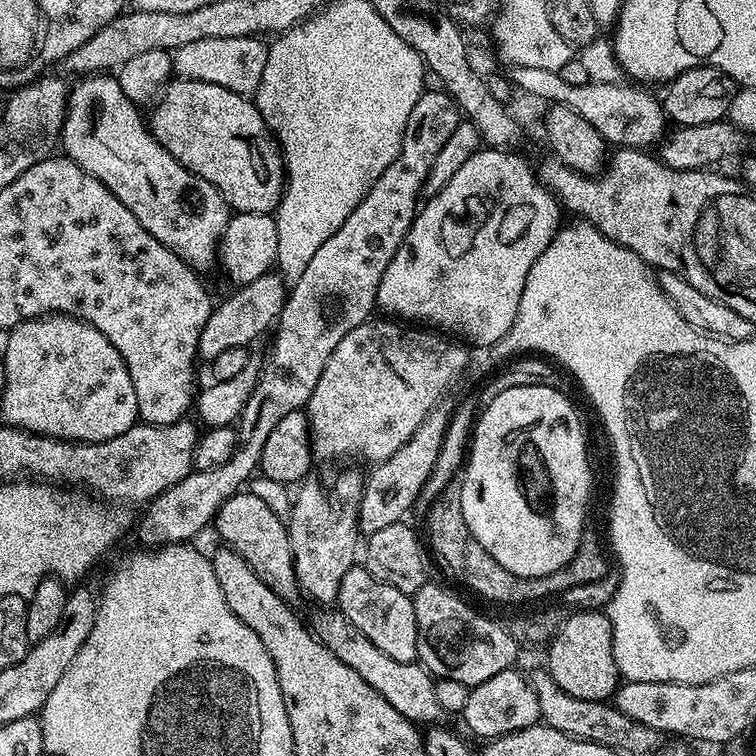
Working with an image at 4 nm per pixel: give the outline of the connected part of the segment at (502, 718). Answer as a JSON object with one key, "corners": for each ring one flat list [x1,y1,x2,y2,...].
{"corners":[[515,667,507,668,486,678,486,682,468,689,462,719,474,735,481,736,481,741,496,740,499,736,521,732,526,730,526,726,541,723,538,696,534,694,529,677,516,671]]}

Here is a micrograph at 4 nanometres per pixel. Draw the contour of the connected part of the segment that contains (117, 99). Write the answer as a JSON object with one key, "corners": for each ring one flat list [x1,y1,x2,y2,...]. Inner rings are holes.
{"corners":[[93,74,83,77,76,85,71,85,68,94,68,113,64,115,63,151,68,159,74,161,82,170,86,170,98,182,102,182,142,222,142,226,158,242,162,242,174,254,196,269,197,273,204,274,211,264,218,260,220,239,228,225,230,209,210,182,198,178,186,166,182,166,173,156,152,137,149,125,140,117,141,109,126,98,119,79,112,74]]}

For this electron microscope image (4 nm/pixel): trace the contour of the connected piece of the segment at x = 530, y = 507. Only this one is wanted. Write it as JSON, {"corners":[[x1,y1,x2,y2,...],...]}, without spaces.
{"corners":[[523,384,514,386,510,390,502,390,492,400,483,405,484,413,479,413,474,424,474,431,470,436,470,451,466,456,466,463,462,468,462,518,466,518,466,526,470,526,470,534,478,538,478,542,498,562,498,566,506,566,510,574,518,574,522,578,542,578,554,574,565,568,574,558,581,540,586,535,584,529,584,515,588,512,588,491,592,488,592,468,588,465,588,444,584,441,584,428,580,425,580,416,576,408,567,400,565,393,550,386,538,384]]}

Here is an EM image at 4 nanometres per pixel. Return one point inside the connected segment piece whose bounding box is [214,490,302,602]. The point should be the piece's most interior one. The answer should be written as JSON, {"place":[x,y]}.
{"place":[246,522]}

